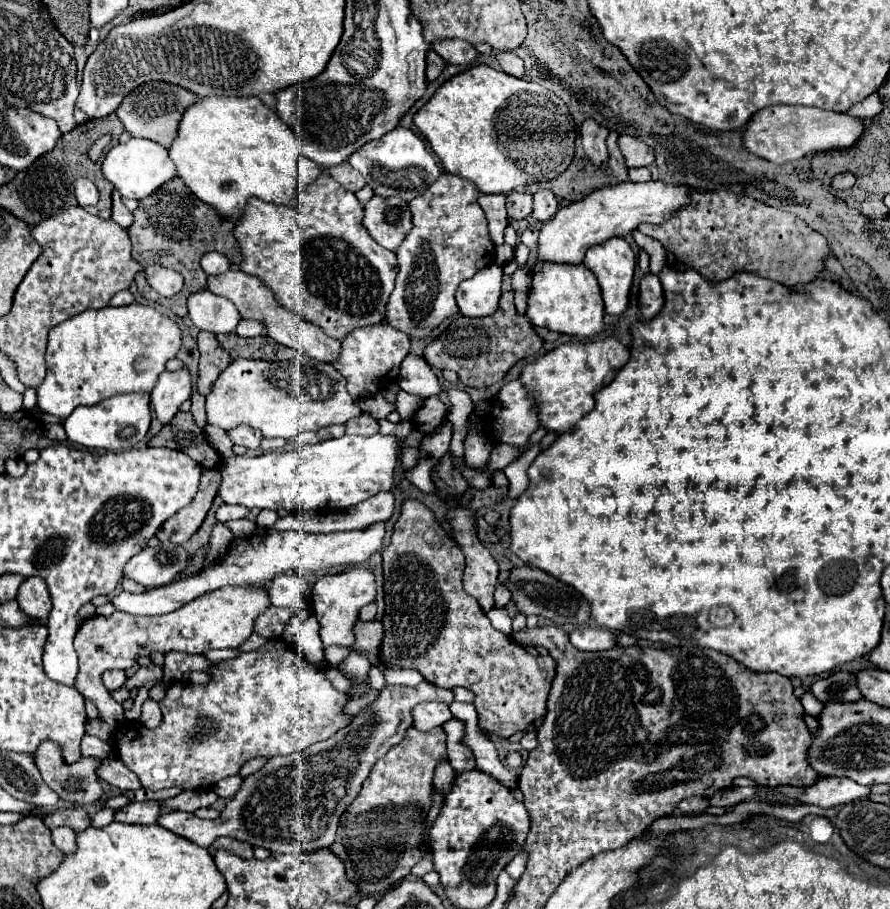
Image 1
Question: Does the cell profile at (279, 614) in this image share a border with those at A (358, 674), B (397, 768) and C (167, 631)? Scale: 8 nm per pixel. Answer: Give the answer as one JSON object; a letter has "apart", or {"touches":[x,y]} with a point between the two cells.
{"A":"apart","B":"apart","C":{"touches":[258,616]}}

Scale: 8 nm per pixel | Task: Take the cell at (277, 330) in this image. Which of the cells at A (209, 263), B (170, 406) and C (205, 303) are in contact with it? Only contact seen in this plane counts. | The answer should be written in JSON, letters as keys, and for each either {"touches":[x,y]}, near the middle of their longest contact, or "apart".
{"A":{"touches":[218,274]},"B":"apart","C":{"touches":[226,298]}}

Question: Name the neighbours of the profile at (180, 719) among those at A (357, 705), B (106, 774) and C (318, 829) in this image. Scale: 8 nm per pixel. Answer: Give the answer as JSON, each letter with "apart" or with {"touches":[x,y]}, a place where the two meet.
{"A":{"touches":[346,712]},"B":{"touches":[129,769]},"C":{"touches":[313,743]}}

